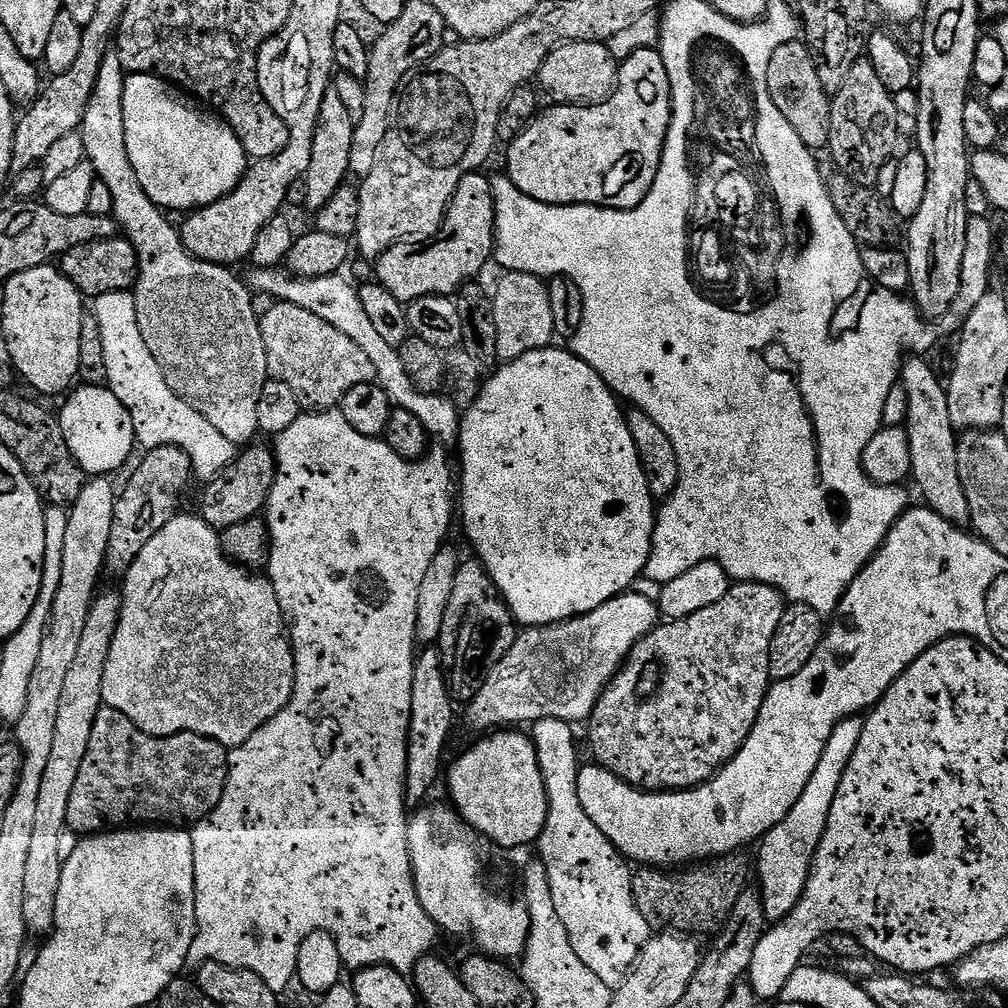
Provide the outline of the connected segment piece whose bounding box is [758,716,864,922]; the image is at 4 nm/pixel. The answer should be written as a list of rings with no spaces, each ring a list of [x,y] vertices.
[[[850,716],[834,726],[834,734],[830,734],[830,742],[826,742],[826,750],[822,750],[822,758],[818,758],[818,766],[814,766],[814,774],[810,774],[810,782],[806,782],[802,798],[798,798],[798,802],[794,802],[794,810],[790,810],[790,814],[786,814],[786,818],[759,841],[758,891],[769,921],[785,920],[802,898],[818,842],[822,842],[822,834],[828,825],[830,806],[834,806],[834,794],[838,794],[842,774],[846,774],[846,766],[850,766],[854,750],[858,750],[858,738],[862,738],[863,729],[864,720],[860,716]]]

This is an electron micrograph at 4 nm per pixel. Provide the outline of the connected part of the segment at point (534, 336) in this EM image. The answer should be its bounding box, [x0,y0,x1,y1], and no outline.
[494,272,556,361]

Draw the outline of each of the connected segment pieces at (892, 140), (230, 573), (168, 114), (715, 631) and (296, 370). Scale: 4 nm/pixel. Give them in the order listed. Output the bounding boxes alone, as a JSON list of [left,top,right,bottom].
[[827,58,900,188],[102,514,294,750],[122,74,250,209],[586,580,786,792],[261,301,376,411]]

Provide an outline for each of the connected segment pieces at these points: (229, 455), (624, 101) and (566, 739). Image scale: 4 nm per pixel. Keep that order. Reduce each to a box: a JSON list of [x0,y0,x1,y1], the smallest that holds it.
[[94,291,237,481],[506,48,672,208],[534,718,650,990]]

